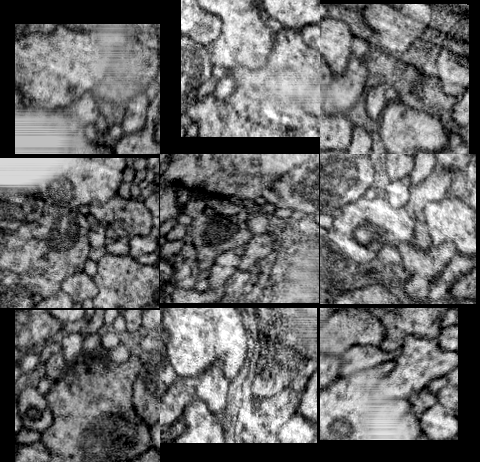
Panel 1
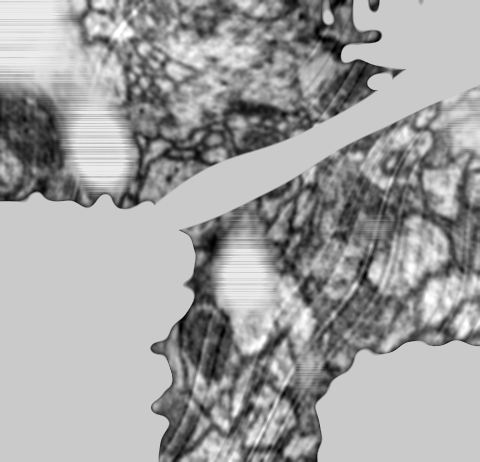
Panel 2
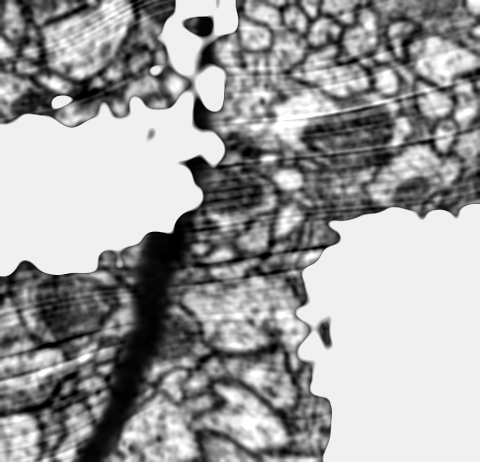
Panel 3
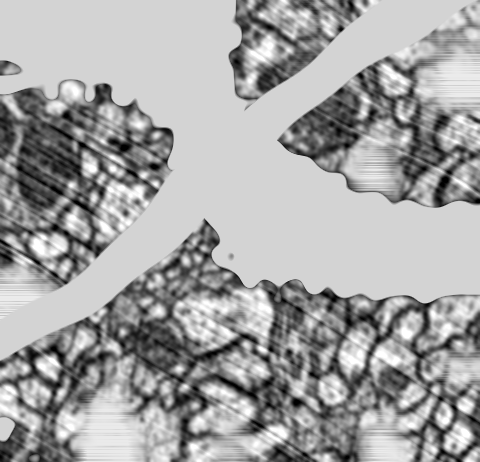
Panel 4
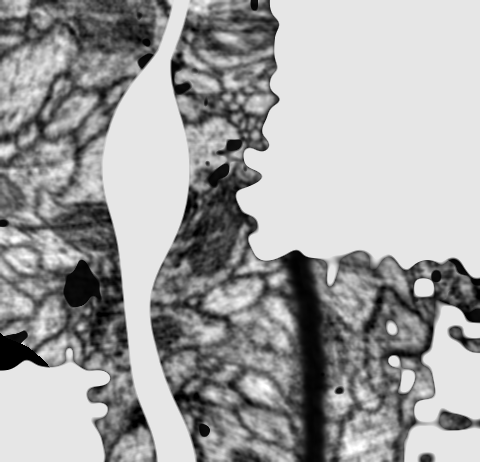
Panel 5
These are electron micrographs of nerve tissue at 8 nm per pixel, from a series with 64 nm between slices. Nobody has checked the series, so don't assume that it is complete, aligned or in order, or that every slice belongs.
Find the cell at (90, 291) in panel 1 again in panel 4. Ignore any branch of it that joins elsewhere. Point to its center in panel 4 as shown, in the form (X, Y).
(77, 225)

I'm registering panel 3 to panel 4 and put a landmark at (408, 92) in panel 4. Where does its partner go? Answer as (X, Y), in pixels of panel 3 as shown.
(447, 119)

